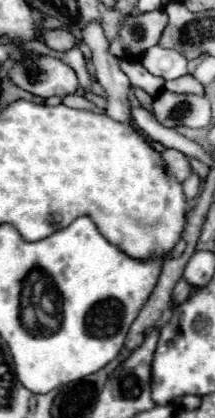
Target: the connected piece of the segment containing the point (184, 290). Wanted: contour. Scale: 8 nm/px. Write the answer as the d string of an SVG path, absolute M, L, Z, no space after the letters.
M181 278L179 282L177 282L177 286L175 286L175 290L173 290L173 296L171 296L171 302L177 306L177 304L181 304L181 302L185 302L187 298L189 298L189 294L191 294L191 286Z

